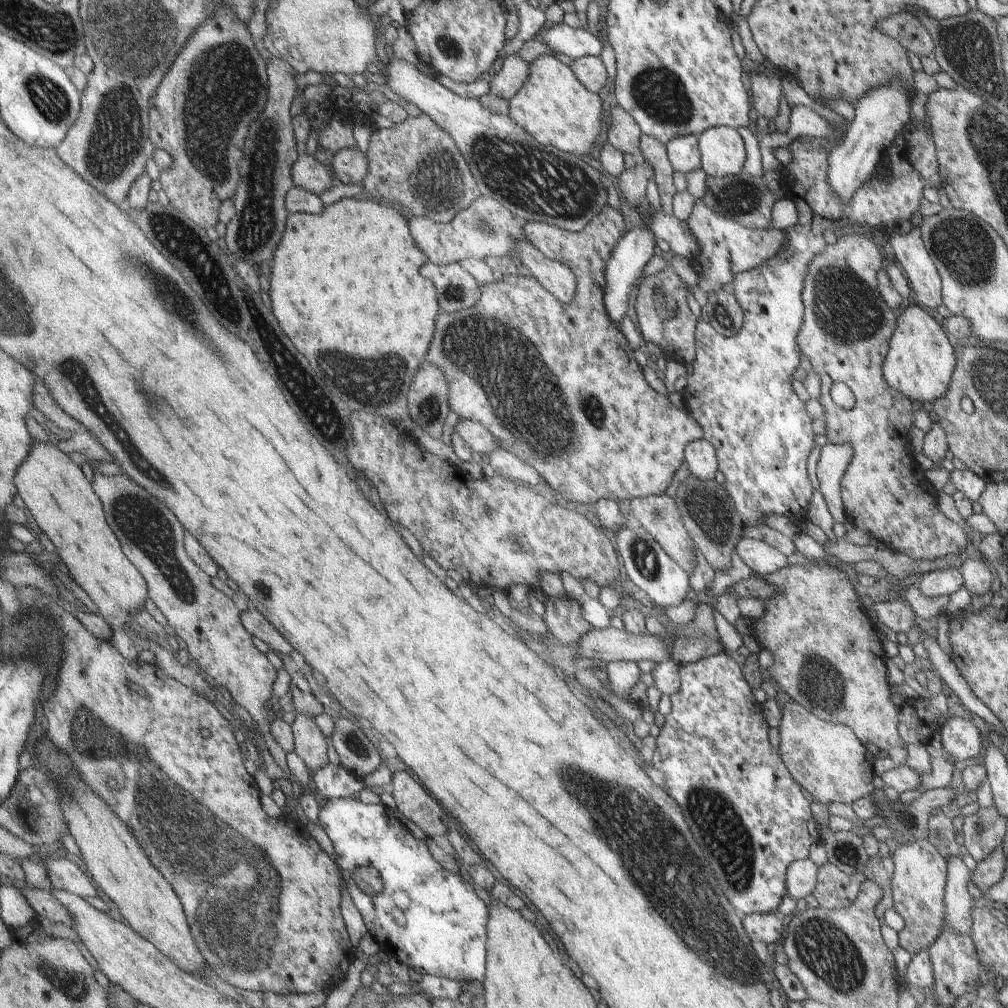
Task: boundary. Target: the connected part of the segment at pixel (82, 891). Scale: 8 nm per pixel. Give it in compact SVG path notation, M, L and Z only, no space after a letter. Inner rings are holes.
M56 852L43 860L46 860L46 871L53 888L71 891L85 898L96 896L95 883L69 858L61 857L61 854Z

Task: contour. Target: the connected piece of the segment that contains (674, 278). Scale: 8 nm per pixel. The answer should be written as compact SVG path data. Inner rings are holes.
M664 268L662 271L651 274L646 272L636 290L635 310L641 337L647 342L657 344L663 352L673 360L682 364L693 362L693 328L695 318L685 306L685 288L679 282L679 277L671 269Z

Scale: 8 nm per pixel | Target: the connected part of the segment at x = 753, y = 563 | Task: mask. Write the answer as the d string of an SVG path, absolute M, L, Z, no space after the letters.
M743 537L735 550L751 572L759 576L774 573L790 562L780 550L761 539Z

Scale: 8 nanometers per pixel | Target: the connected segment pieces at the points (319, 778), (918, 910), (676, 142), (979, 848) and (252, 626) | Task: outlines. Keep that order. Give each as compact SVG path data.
M329 764L313 772L315 784L327 800L336 800L343 797L357 795L357 790L364 788L365 784L356 779L351 771L341 764Z
M911 839L894 846L894 868L890 878L893 889L894 911L904 920L903 930L898 932L898 944L913 956L919 949L927 948L943 927L945 860L927 839Z
M698 135L675 137L665 146L666 155L675 171L685 173L700 168Z
M993 805L963 818L958 840L973 860L982 861L1002 844L1006 833L1006 818Z
M250 610L242 613L243 624L253 636L263 640L272 650L277 650L283 654L291 654L293 646L265 620L263 614L259 614L257 610Z

